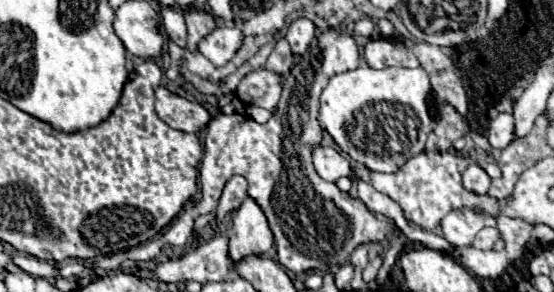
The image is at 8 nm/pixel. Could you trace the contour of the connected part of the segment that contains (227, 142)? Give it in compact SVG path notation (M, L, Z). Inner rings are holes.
M340 28L324 30L318 36L318 54L306 54L300 58L300 62L290 70L290 76L284 78L284 90L282 98L278 102L278 112L272 114L272 118L262 126L254 122L248 116L242 114L216 114L212 122L208 124L208 132L204 136L204 158L200 166L200 184L202 184L202 202L186 208L170 224L170 228L160 239L148 241L148 259L146 249L136 247L120 253L103 256L95 261L95 266L104 270L113 270L120 267L125 259L133 259L136 250L136 261L155 260L161 250L167 245L184 246L194 233L195 220L204 214L212 212L220 200L225 183L234 174L240 174L248 180L248 194L258 202L258 206L264 210L270 228L274 232L276 248L278 248L278 262L288 268L290 272L306 272L306 270L328 270L328 266L340 266L348 260L350 252L362 244L362 242L380 242L388 238L390 226L382 220L378 220L360 200L352 198L346 192L340 192L336 184L324 182L314 166L312 166L312 146L316 146L322 138L322 128L318 124L318 98L322 88L328 84L328 78L334 74L342 74L348 70L356 70L360 64L360 52L354 36Z

